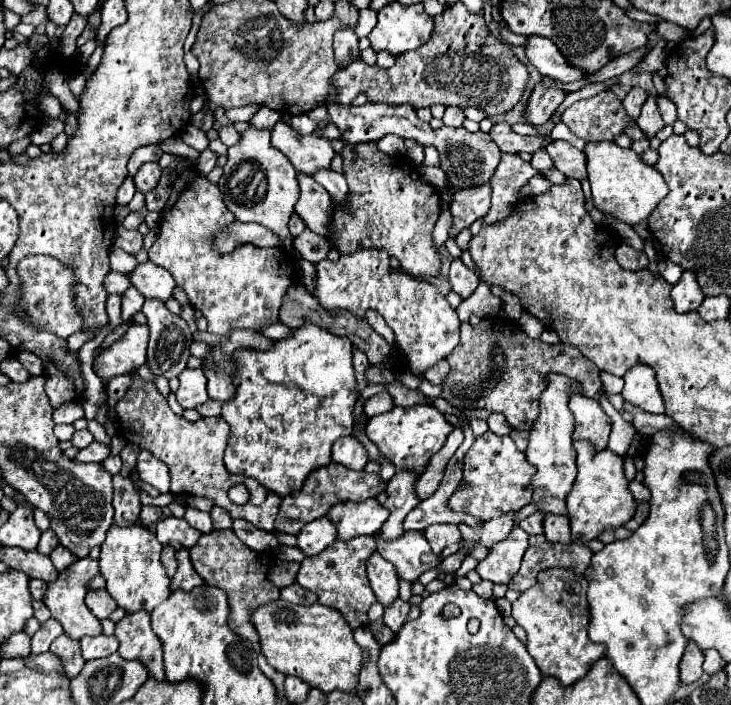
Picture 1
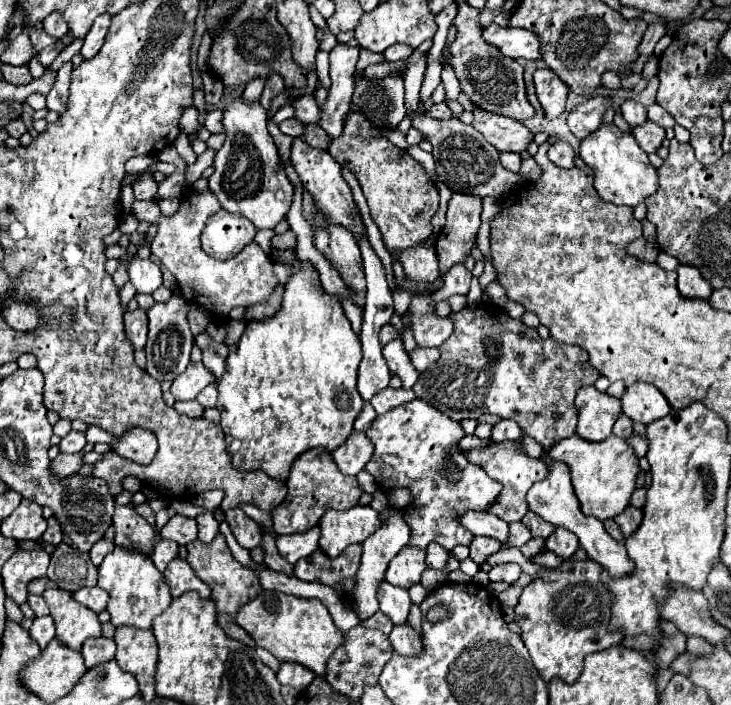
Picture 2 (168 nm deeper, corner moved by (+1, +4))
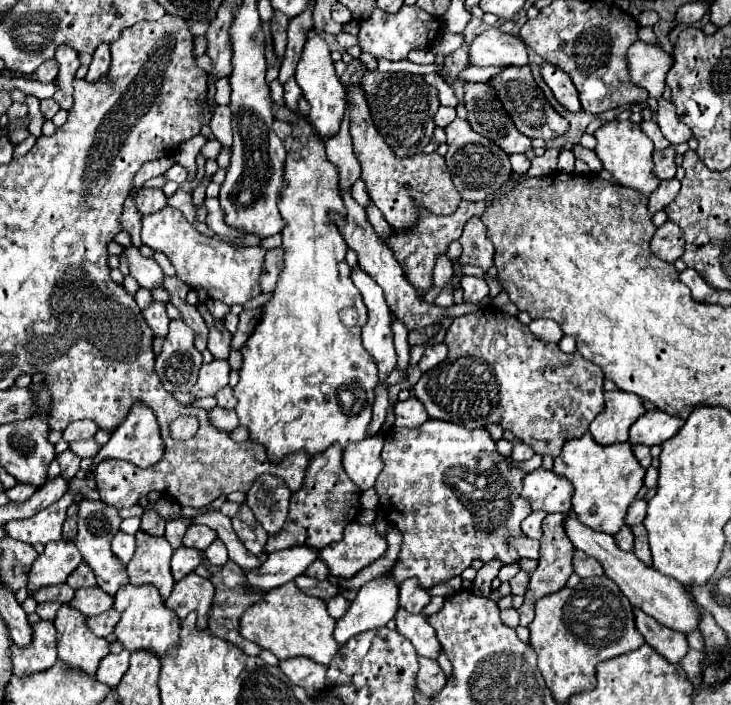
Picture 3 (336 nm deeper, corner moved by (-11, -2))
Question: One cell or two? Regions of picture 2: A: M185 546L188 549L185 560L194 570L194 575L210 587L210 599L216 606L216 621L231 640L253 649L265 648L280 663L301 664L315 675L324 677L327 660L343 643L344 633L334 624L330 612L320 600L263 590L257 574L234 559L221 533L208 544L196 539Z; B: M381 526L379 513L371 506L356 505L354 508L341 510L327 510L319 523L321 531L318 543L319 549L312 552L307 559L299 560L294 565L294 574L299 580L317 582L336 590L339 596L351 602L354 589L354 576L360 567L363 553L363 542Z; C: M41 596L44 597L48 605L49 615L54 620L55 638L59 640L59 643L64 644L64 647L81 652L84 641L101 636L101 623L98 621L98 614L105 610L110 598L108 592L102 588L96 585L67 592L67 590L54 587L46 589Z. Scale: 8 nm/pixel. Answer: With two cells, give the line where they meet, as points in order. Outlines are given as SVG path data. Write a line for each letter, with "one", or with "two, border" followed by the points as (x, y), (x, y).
A: two, border (263, 591), (247, 601), (234, 616), (235, 622), (250, 636), (257, 646)
B: two, border (361, 544), (352, 543), (332, 558), (319, 550)
C: two, border (71, 592), (71, 595), (77, 601), (86, 605), (97, 614)

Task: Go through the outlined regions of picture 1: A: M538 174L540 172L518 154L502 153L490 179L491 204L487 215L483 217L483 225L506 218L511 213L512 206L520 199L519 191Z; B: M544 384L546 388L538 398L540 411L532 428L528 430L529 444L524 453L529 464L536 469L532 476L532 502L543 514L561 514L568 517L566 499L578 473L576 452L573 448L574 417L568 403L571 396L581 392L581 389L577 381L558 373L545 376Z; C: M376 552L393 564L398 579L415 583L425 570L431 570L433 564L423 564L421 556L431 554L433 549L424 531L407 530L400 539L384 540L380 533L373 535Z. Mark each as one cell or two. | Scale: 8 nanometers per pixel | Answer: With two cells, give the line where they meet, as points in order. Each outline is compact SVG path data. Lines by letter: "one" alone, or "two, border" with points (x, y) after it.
A: one
B: one
C: one

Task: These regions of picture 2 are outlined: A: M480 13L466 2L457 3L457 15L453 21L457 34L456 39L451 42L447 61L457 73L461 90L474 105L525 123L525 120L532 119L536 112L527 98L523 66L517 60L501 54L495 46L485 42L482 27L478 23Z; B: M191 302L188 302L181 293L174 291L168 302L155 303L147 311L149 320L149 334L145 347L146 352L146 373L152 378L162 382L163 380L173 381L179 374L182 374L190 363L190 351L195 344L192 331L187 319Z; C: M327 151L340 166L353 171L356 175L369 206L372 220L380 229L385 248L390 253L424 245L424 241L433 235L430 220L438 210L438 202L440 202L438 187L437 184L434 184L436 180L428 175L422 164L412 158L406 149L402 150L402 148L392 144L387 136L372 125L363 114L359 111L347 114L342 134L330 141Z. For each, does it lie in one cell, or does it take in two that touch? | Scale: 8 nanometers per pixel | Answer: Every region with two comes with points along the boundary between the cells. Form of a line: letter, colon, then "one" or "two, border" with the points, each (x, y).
A: one
B: one
C: one

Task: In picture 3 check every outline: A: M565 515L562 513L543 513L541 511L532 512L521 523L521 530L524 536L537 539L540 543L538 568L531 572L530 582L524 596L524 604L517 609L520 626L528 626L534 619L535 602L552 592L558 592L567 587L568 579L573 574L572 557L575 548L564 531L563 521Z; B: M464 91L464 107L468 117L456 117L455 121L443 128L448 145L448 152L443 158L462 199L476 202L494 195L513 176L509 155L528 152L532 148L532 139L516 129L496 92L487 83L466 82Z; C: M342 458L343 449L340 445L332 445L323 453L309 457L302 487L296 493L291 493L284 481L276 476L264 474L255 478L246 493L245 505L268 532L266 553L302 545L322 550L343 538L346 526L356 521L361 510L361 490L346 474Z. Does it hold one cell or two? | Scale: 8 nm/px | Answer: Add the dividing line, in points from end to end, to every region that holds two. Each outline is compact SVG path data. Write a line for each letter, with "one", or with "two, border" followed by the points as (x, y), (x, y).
A: two, border (547, 513), (541, 520), (542, 535), (538, 540)
B: two, border (467, 119), (467, 122), (478, 133), (496, 143), (509, 154)
C: two, border (291, 493), (288, 500), (287, 517), (282, 528), (274, 535), (269, 535)

